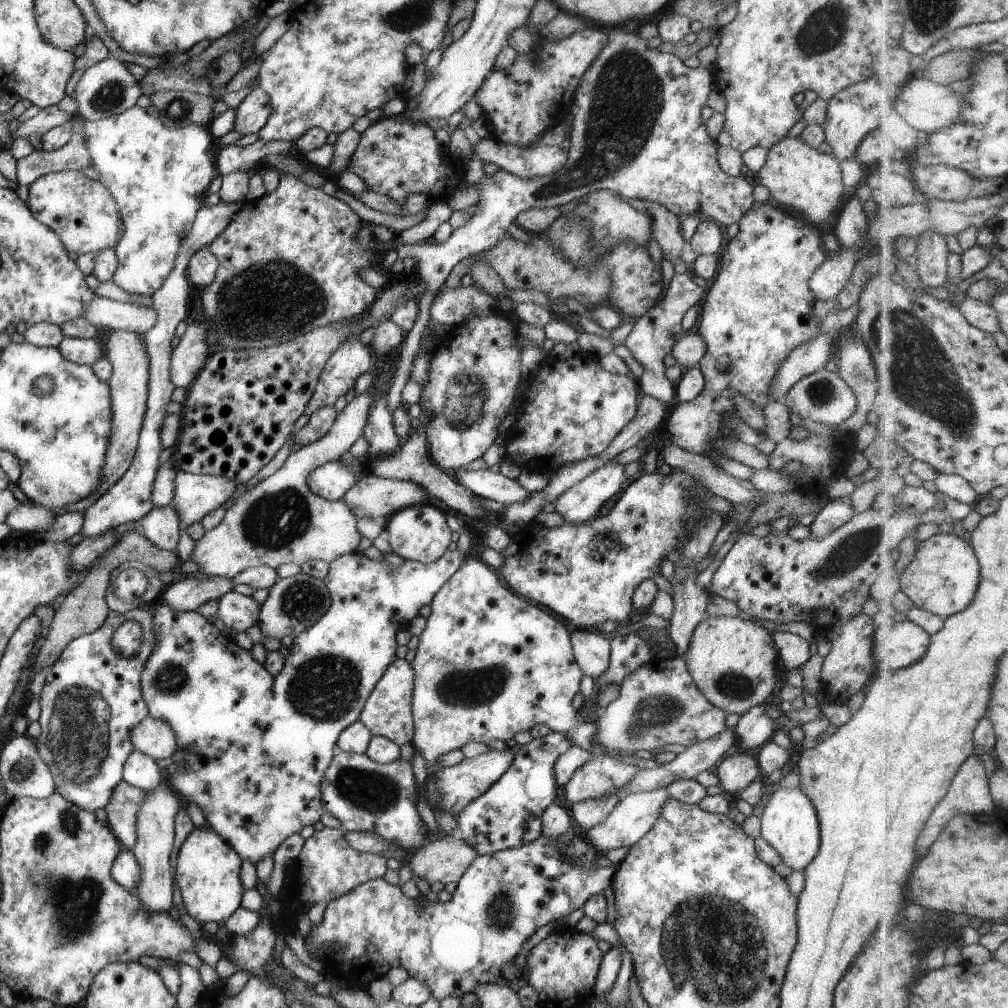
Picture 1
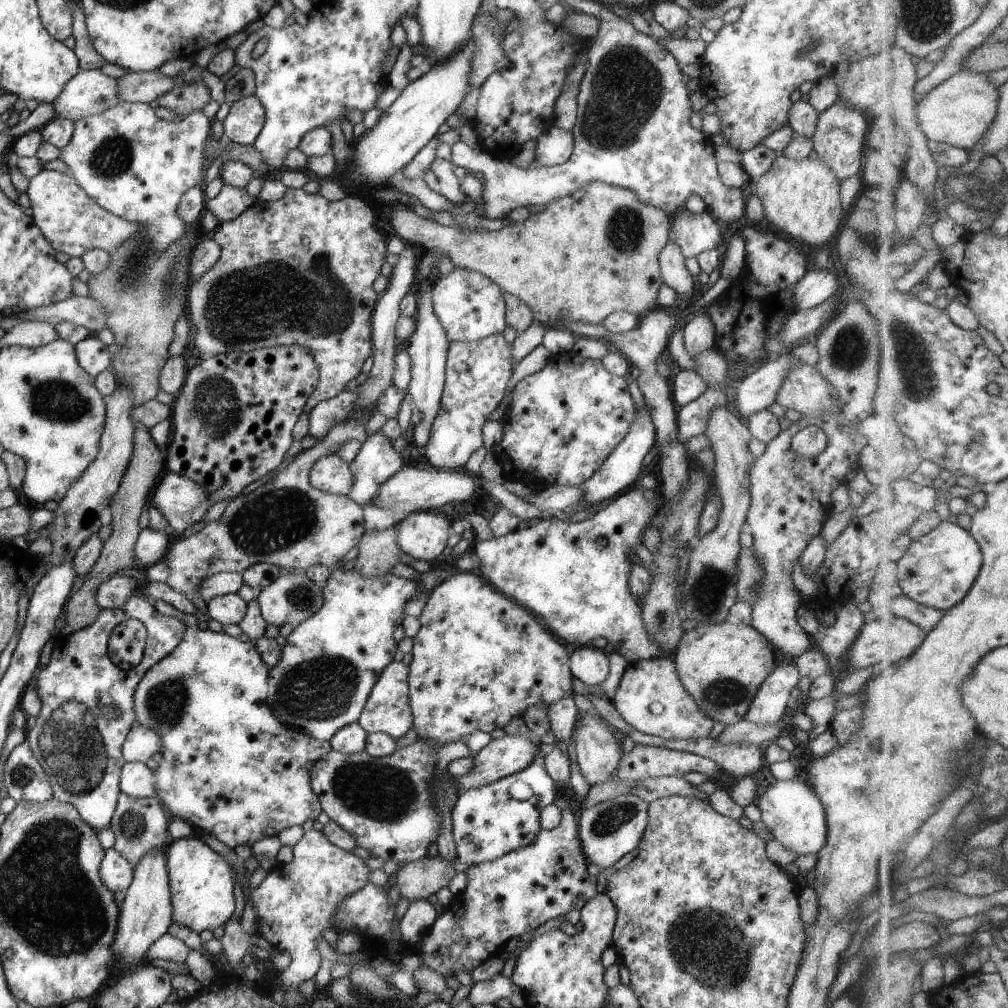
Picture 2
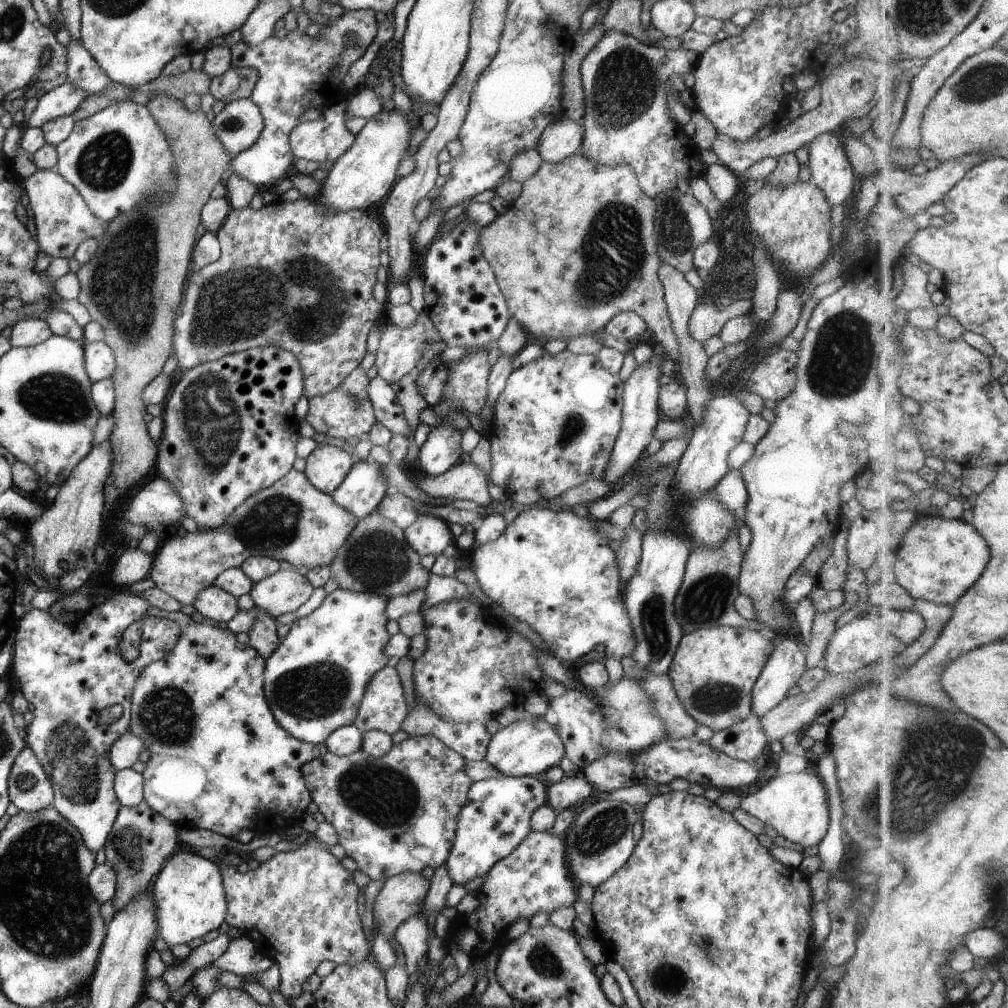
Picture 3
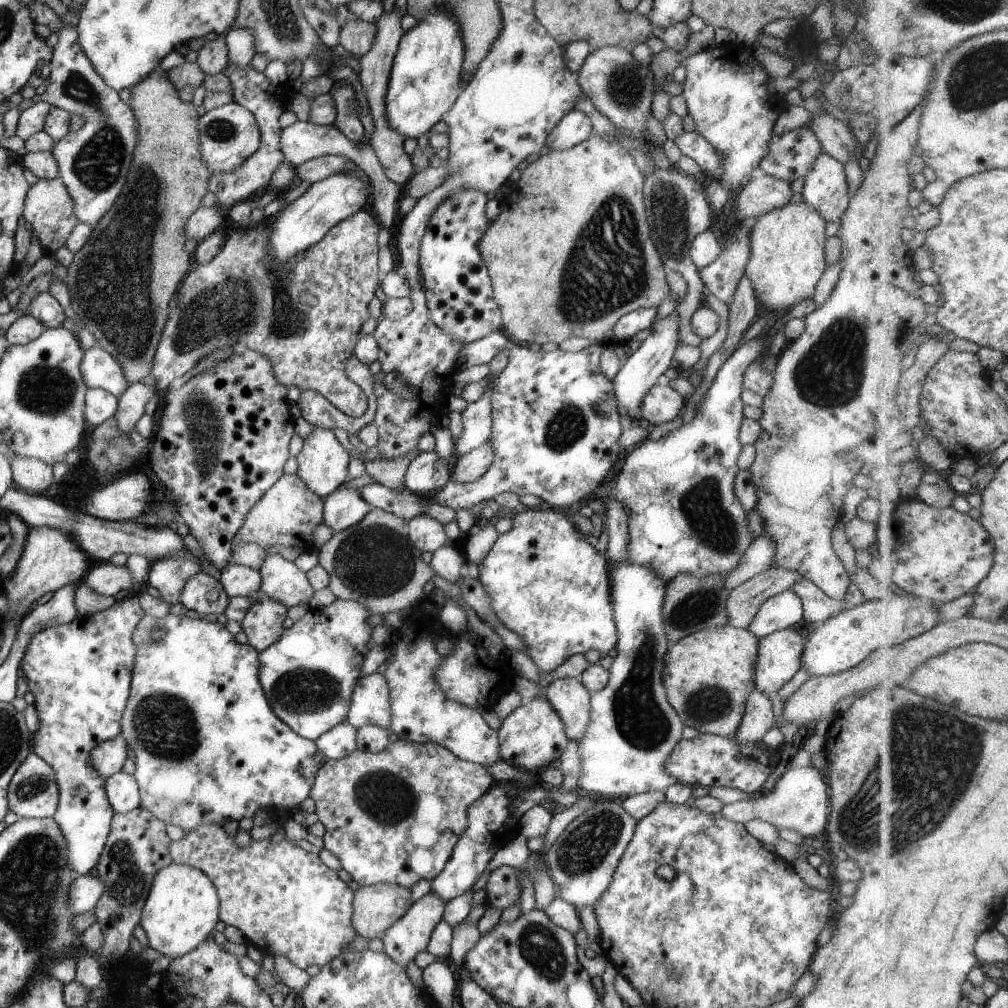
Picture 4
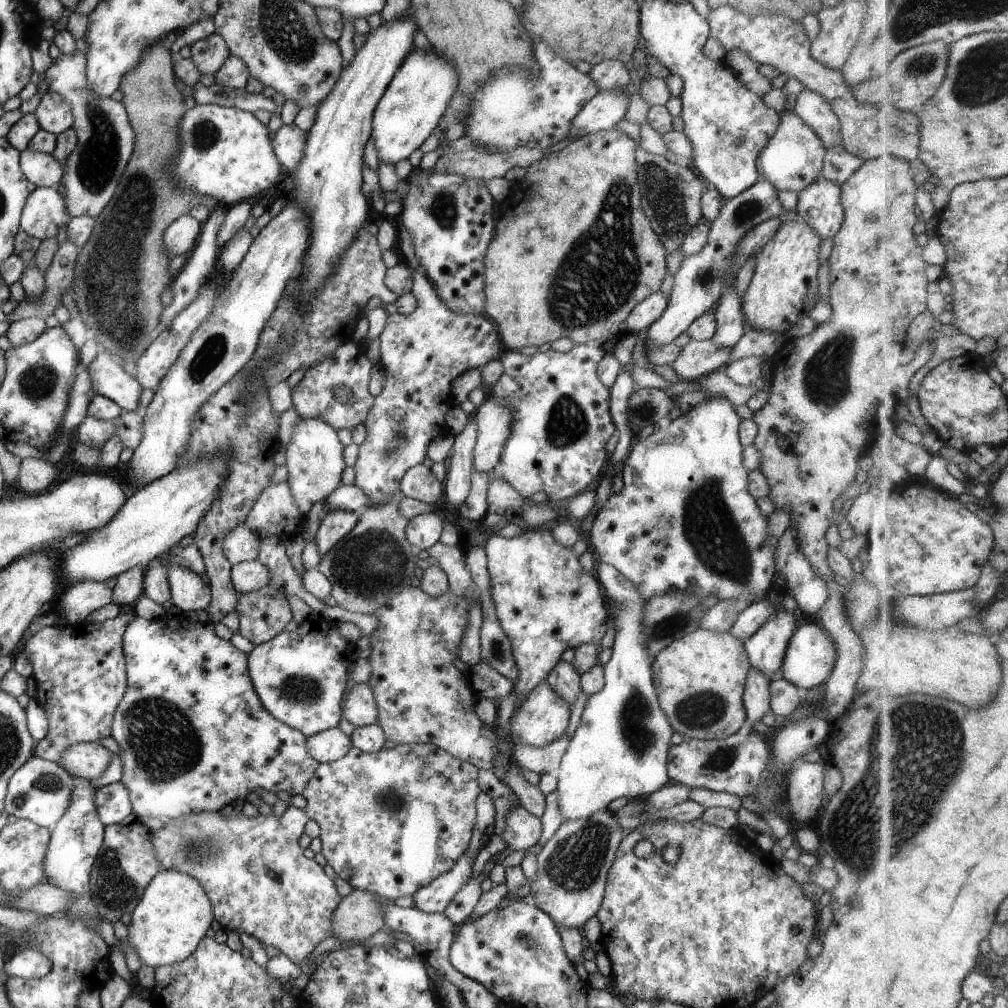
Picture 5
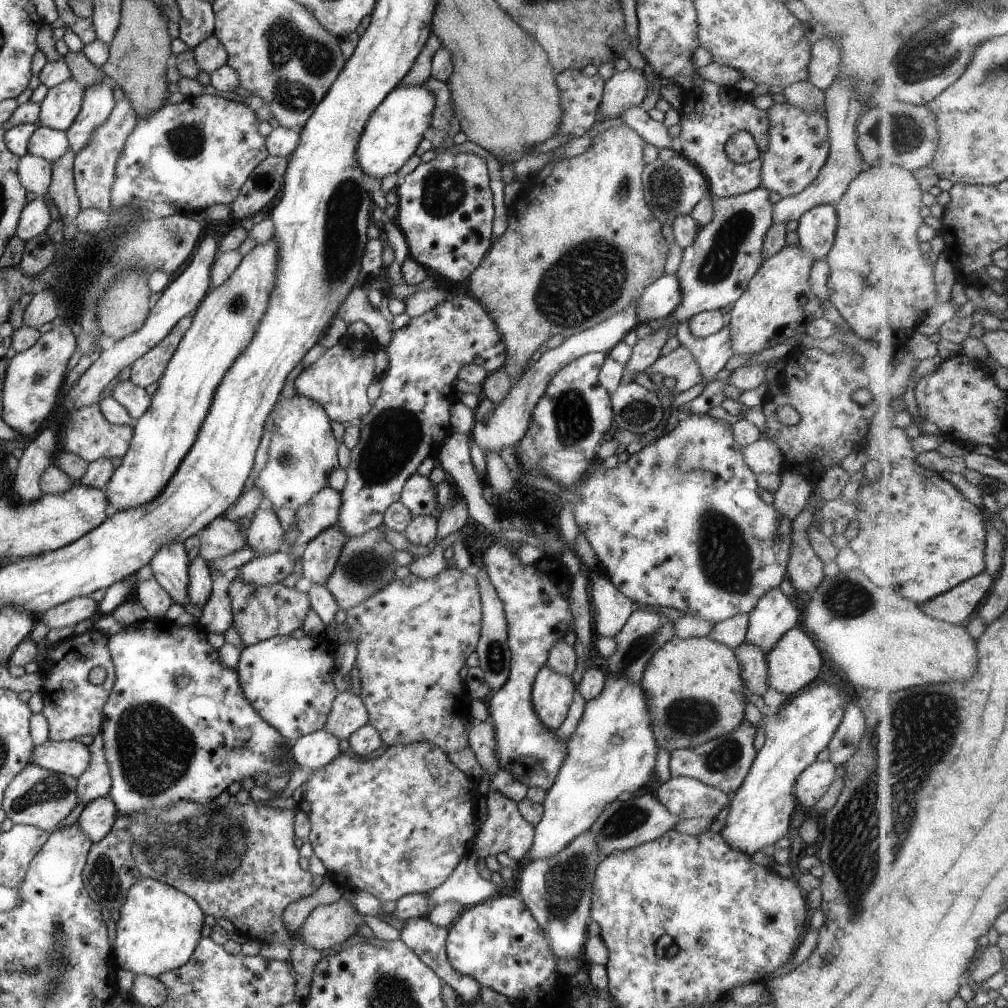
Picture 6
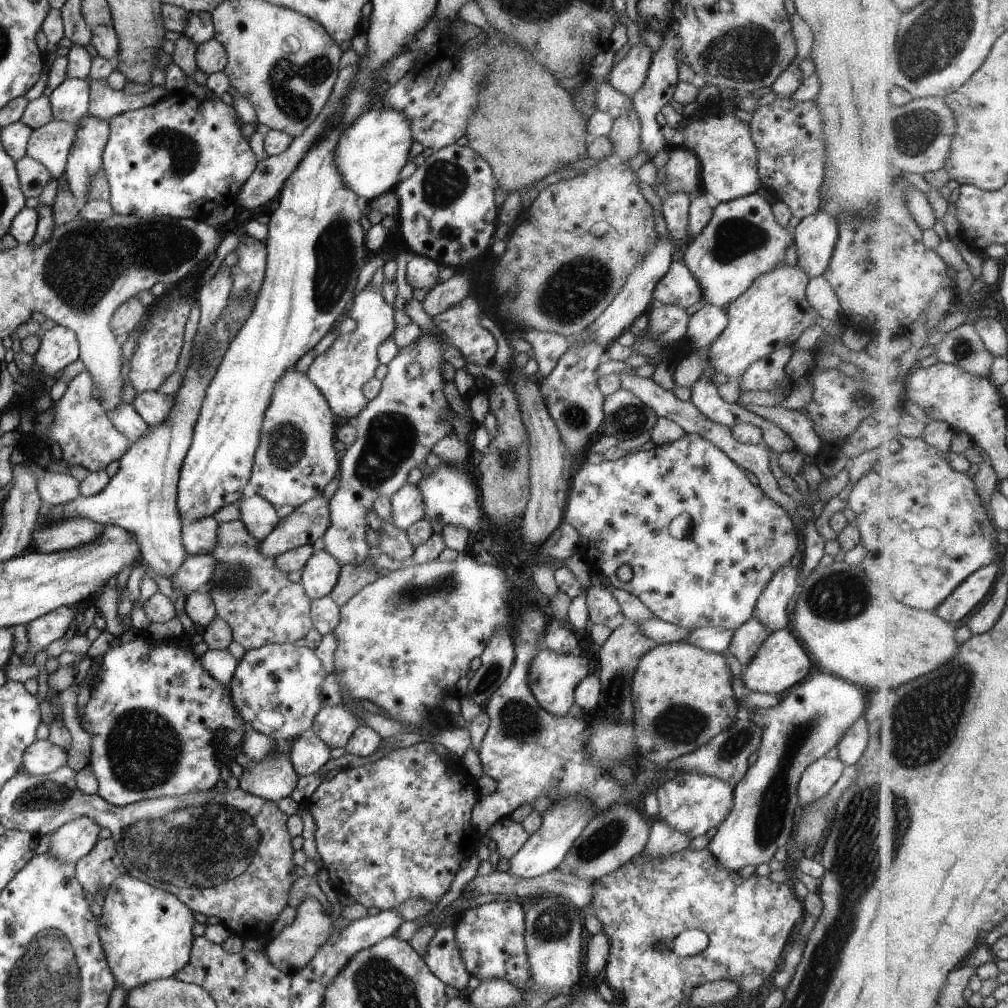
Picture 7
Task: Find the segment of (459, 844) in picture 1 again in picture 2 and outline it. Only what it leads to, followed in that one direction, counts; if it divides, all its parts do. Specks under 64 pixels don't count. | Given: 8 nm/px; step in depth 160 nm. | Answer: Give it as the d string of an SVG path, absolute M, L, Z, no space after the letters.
M426 854L417 860L399 865L394 885L409 903L426 899L439 888L447 887L449 880L457 873L455 863L456 858L446 861L439 855L428 857Z

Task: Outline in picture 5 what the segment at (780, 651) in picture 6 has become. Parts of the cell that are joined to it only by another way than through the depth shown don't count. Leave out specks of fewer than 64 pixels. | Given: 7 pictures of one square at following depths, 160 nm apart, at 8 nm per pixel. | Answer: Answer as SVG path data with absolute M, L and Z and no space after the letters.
M804 624L794 629L788 640L785 656L780 668L781 678L792 682L799 689L810 689L824 683L830 675L836 657L831 635L821 624Z

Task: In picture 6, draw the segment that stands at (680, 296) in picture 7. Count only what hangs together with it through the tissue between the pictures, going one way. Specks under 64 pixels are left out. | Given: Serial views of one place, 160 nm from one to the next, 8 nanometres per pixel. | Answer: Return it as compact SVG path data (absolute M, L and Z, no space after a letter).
M661 275L643 289L635 305L637 325L665 319L679 304L680 290L675 275Z

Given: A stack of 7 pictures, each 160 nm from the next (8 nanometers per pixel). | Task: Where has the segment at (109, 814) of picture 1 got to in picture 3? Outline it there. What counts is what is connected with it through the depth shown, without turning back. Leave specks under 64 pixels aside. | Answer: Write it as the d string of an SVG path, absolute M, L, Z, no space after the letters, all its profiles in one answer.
M145 801L126 807L120 805L103 843L104 861L116 872L116 887L111 900L115 912L121 910L139 891L147 891L163 863L181 847L174 824L157 814Z

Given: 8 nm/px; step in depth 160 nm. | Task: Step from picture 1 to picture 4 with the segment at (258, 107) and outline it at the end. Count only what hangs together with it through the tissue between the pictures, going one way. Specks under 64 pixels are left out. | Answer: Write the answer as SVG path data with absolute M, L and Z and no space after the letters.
M231 100L206 111L198 118L200 155L210 174L230 171L242 165L260 145L260 130L255 117L239 103Z

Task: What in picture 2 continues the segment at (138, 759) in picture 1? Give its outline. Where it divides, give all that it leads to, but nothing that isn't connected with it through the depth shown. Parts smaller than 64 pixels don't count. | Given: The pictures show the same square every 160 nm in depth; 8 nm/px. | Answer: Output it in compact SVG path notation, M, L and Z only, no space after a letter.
M125 762L121 767L118 787L121 793L133 798L155 796L155 777L145 763Z

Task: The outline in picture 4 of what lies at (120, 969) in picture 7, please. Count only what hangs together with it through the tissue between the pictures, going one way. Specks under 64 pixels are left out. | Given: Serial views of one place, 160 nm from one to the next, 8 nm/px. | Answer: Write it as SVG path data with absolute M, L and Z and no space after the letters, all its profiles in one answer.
M171 862L154 874L138 924L147 936L148 947L171 960L195 948L214 931L218 906L216 888L206 874L192 866Z

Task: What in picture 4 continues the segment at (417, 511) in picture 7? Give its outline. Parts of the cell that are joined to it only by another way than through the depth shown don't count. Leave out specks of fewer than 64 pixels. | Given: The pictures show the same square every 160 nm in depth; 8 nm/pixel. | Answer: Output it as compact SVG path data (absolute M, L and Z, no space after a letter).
M433 448L417 454L407 465L403 488L418 495L433 494L450 478L447 465L437 456Z

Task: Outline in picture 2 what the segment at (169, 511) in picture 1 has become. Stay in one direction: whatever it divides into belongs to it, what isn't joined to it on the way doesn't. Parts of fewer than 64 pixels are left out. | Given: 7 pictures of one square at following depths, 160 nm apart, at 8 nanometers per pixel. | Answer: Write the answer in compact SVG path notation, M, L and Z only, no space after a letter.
M145 527L139 531L136 538L133 554L136 558L134 568L145 570L162 560L169 546L169 538L163 529Z

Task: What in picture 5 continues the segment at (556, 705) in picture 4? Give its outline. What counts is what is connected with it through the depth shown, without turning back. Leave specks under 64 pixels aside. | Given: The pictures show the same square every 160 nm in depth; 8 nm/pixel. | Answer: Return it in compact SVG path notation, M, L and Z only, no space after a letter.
M557 661L544 678L545 682L569 705L580 690L580 676L570 663Z

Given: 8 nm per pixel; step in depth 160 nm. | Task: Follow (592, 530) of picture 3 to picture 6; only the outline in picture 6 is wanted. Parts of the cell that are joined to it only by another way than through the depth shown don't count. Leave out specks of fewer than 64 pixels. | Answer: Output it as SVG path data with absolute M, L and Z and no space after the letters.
M493 543L483 552L482 563L487 576L496 590L499 600L503 602L504 615L507 621L507 644L510 650L510 671L503 686L489 698L489 720L494 726L496 757L500 769L506 770L525 784L527 788L537 787L547 790L554 783L555 775L560 767L566 751L566 741L555 736L554 731L543 726L537 718L531 704L531 687L538 670L546 664L549 649L554 642L563 639L572 630L575 615L570 611L569 589L571 575L563 567L560 556L544 554L532 564L523 565L514 549L504 543Z

